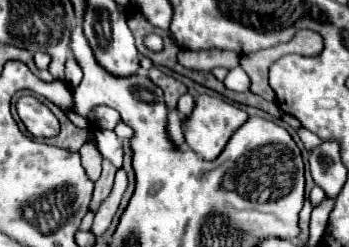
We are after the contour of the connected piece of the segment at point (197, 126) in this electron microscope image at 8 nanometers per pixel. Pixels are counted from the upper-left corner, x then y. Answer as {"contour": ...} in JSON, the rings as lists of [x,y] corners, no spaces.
{"contour":[[[198,95],[192,113],[182,121],[184,123],[184,139],[188,143],[188,147],[198,153],[202,159],[212,161],[214,157],[218,157],[222,153],[222,149],[226,147],[226,143],[230,141],[230,137],[234,135],[234,131],[244,125],[248,119],[248,113],[220,97],[214,95]]]}

